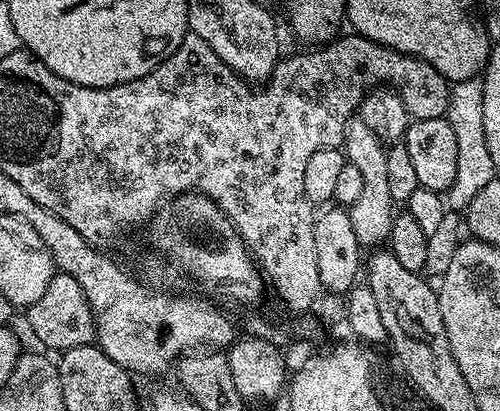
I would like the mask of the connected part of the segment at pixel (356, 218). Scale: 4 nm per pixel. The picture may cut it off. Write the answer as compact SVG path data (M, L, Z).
M355 118L347 125L345 133L345 155L347 163L357 166L357 170L361 170L361 175L365 186L361 189L361 198L357 198L355 204L350 205L351 222L353 230L357 234L360 245L375 244L371 246L379 246L379 244L388 239L391 235L391 221L393 219L393 201L389 194L389 182L387 181L388 171L385 166L385 158L387 157L387 148L383 141L377 138L377 134L373 134L369 130L369 126L365 126L365 122Z

